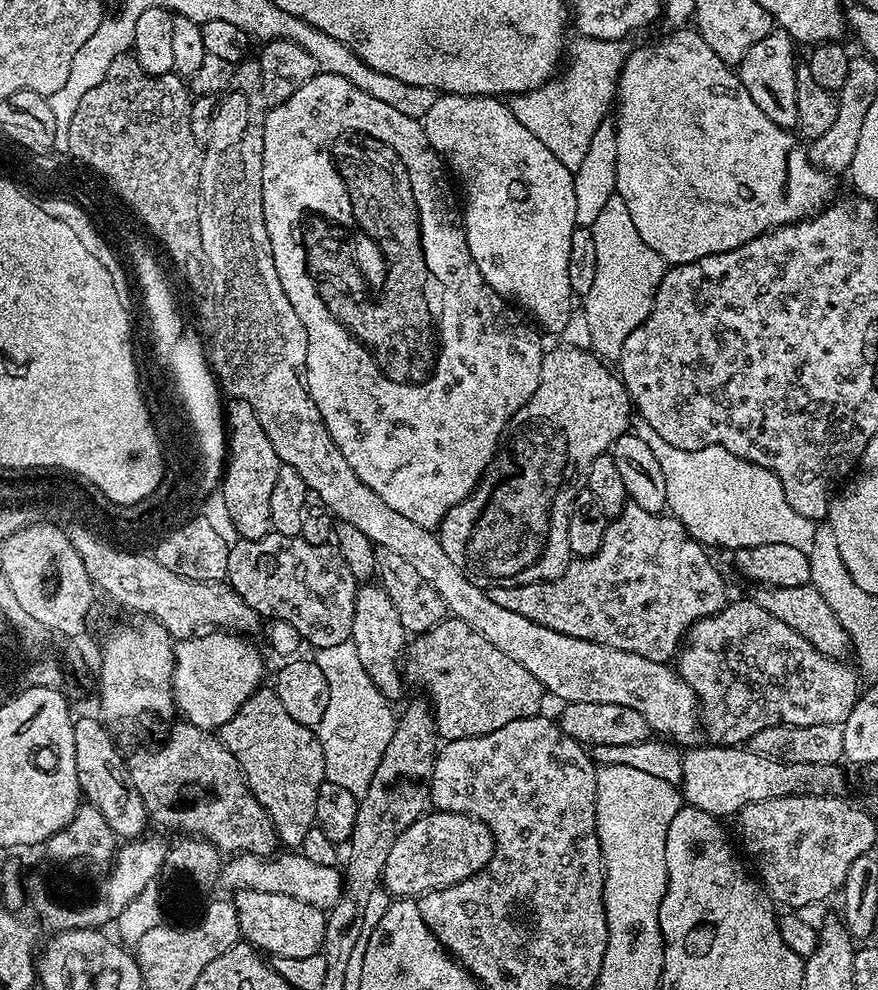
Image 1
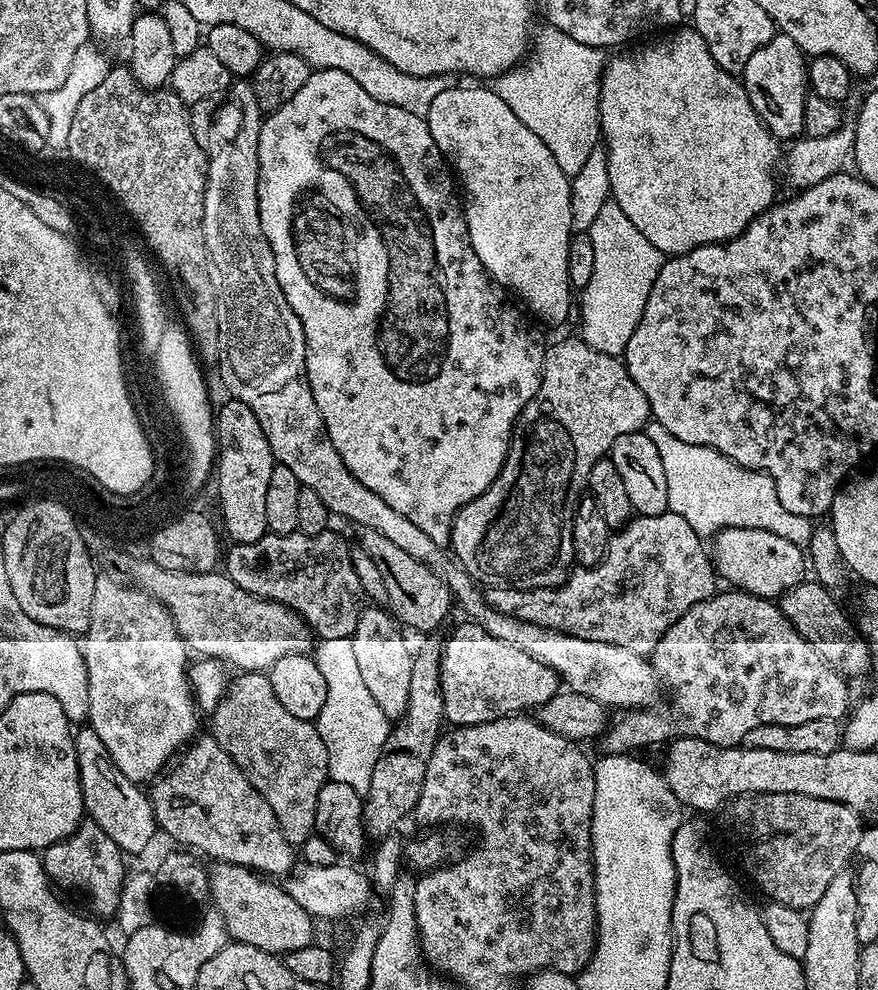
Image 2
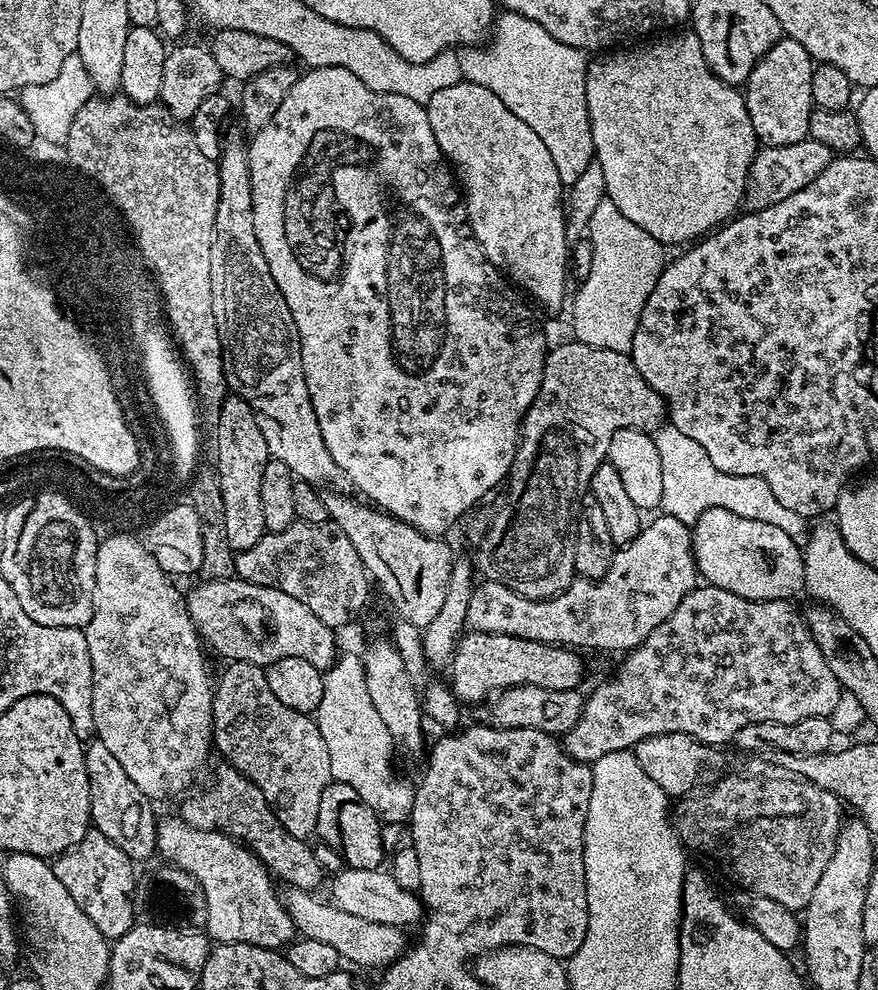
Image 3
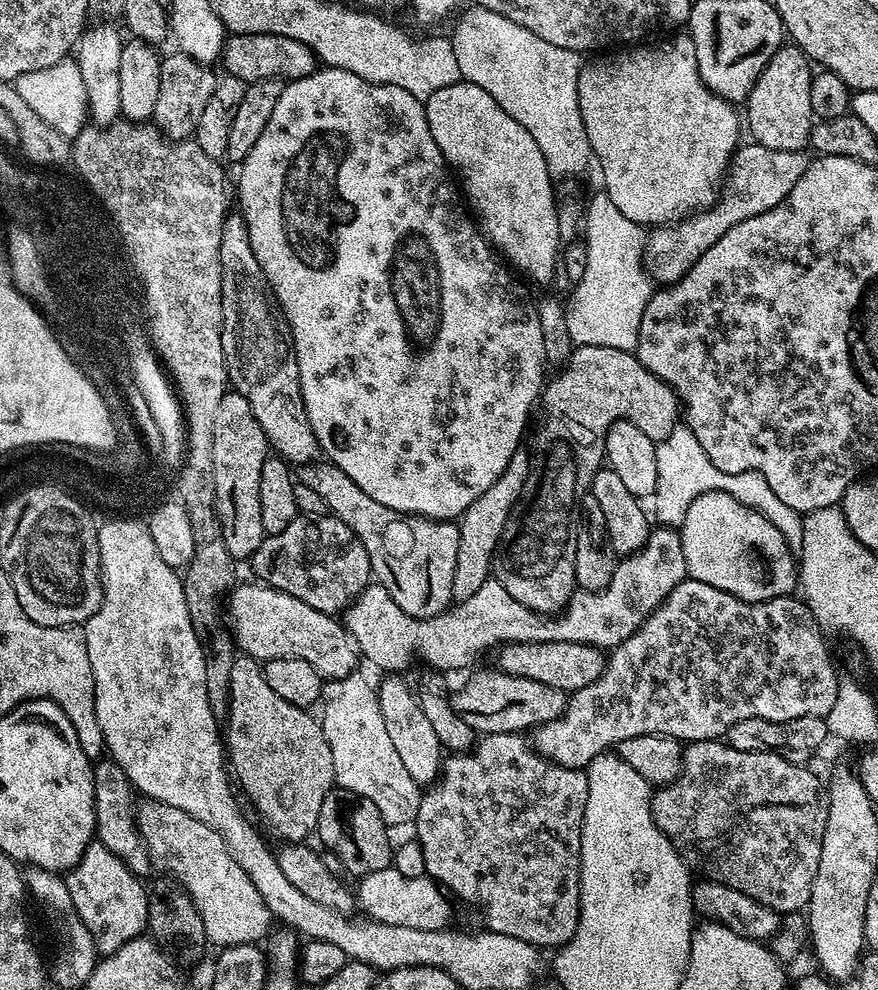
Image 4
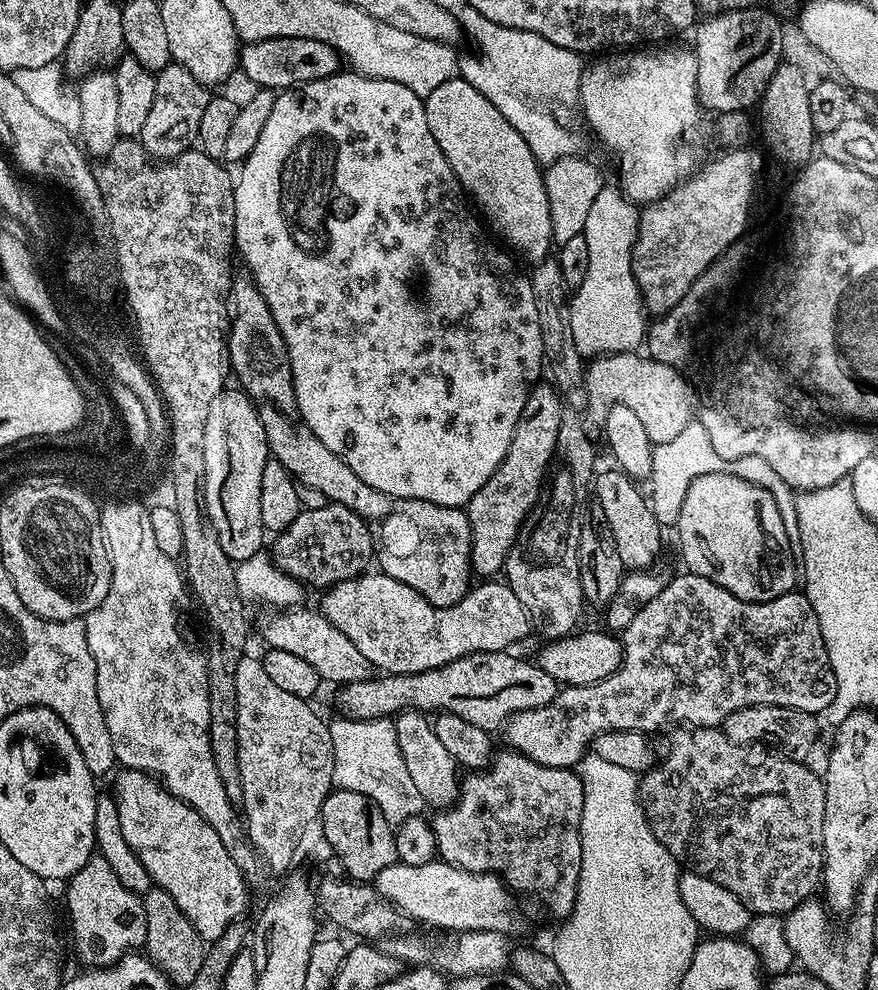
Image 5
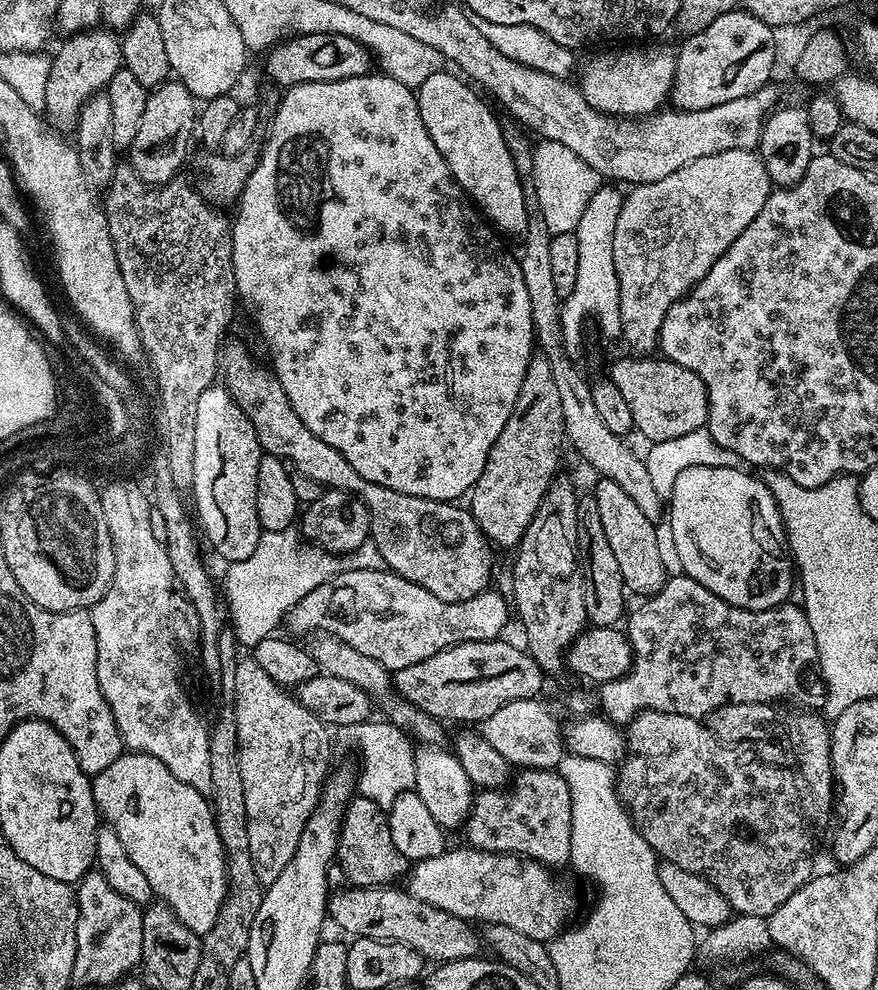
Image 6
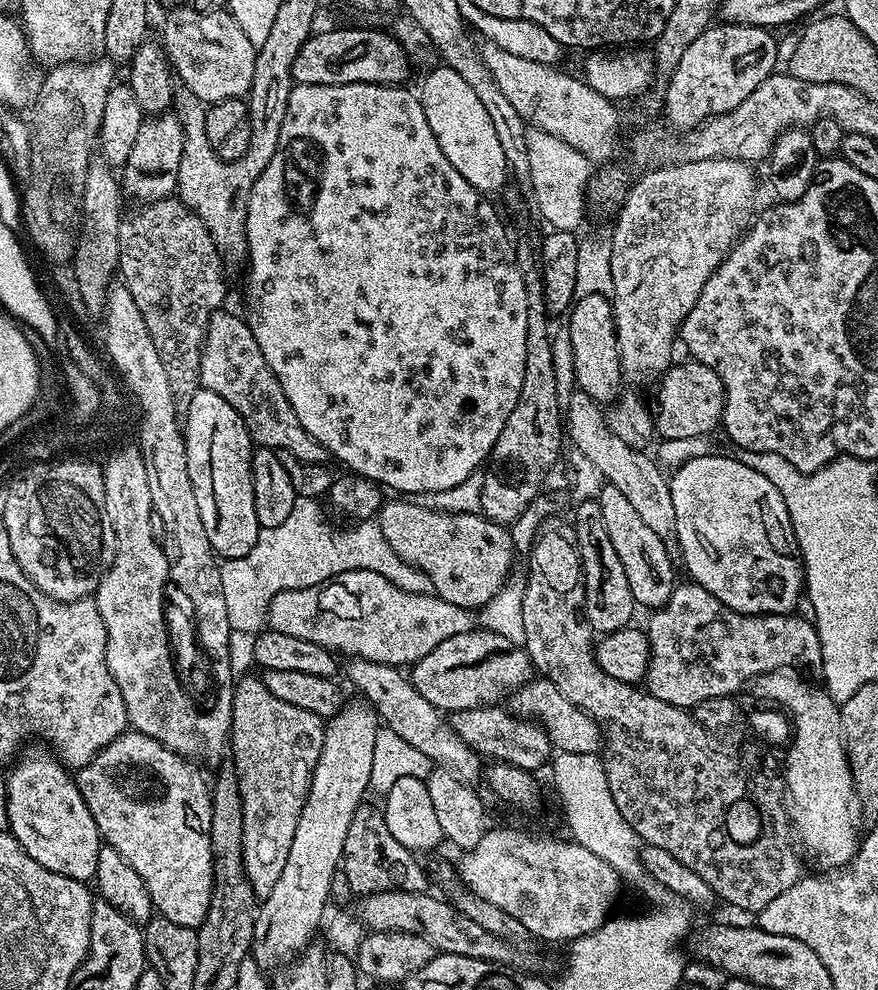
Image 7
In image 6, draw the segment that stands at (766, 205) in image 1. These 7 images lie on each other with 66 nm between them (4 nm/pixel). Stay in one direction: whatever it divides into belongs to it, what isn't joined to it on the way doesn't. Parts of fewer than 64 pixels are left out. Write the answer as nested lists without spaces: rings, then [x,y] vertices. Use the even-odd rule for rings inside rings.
[[[616,46],[613,52],[600,52],[578,68],[580,93],[605,116],[643,118],[661,111],[663,100],[669,99],[672,79],[676,73],[673,49]],[[584,64],[584,65],[583,65]]]

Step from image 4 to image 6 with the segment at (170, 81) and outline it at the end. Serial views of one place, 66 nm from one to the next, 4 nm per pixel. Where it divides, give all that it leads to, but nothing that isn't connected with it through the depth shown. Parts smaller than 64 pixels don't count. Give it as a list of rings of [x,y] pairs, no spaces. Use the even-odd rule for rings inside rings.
[[[169,78],[164,84],[148,93],[146,111],[138,122],[138,134],[126,149],[127,163],[138,174],[143,184],[164,184],[177,179],[180,167],[188,156],[188,147],[194,144],[194,133],[198,128],[198,101],[191,90],[179,80]]]

